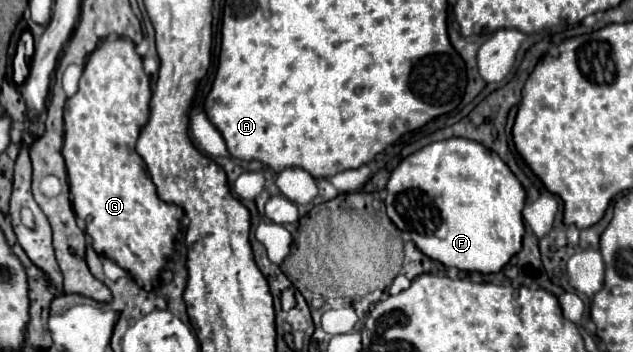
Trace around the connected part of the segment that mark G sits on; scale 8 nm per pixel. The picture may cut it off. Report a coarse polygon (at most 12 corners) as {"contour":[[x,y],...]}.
{"contour":[[131,39],[85,63],[64,111],[73,211],[145,291],[181,207],[133,151],[151,81]]}

